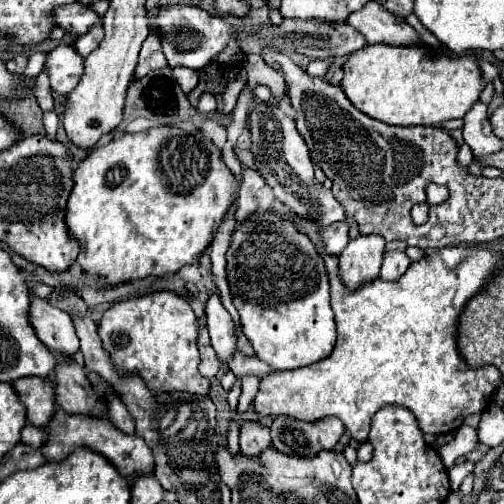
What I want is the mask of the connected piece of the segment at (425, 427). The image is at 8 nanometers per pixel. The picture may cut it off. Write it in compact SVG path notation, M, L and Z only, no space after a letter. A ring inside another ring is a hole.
M439 249L425 255L421 261L413 261L407 273L397 281L375 279L363 283L359 289L349 291L337 269L337 259L325 257L327 273L331 283L331 305L337 317L337 343L327 359L319 363L291 369L291 371L271 371L259 383L259 393L255 395L255 411L259 417L293 417L299 421L315 423L325 417L339 417L353 441L363 443L367 439L373 415L385 405L407 407L423 433L441 435L455 431L463 425L467 415L483 413L485 401L491 401L497 385L501 383L501 373L495 367L469 369L457 351L457 321L463 311L463 303L471 299L491 275L503 265L503 255L489 249Z

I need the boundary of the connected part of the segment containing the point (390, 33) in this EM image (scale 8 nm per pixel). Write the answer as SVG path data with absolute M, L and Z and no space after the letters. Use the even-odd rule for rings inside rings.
M369 1L361 11L349 17L347 21L359 33L365 35L369 45L385 43L397 47L415 47L423 45L417 31L405 23L405 19L393 17L389 11L381 7L381 3Z

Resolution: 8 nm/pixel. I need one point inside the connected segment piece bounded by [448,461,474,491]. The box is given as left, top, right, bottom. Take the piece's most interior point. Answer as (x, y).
(456, 474)

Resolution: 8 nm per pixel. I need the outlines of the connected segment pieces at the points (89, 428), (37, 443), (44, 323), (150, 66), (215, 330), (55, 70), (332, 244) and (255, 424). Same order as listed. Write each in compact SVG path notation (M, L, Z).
M59 411L47 425L47 433L49 433L49 441L41 447L41 451L43 451L43 455L47 455L49 461L63 461L73 453L73 449L87 447L87 449L103 455L105 459L109 459L123 477L137 475L137 473L153 473L153 469L155 469L155 459L153 459L153 453L147 447L147 443L137 435L121 433L117 427L111 425L109 419L101 419L101 417L97 419L97 417L89 417L89 415L69 417L63 411Z
M25 425L21 431L21 441L27 443L29 447L41 447L43 441L47 439L47 433L43 431L43 427L35 427L35 425Z
M33 297L29 305L29 323L49 351L67 351L69 355L77 351L79 339L75 335L73 319L67 311L53 307L45 299Z
M151 31L139 51L139 61L137 61L133 77L141 79L143 75L147 75L155 69L163 69L163 67L167 67L167 59L159 47L159 35L155 35L155 31Z
M213 291L211 297L205 303L205 315L207 315L207 329L211 335L211 345L217 351L219 359L227 363L235 351L235 327L231 321L231 315L223 307L219 293Z
M57 45L45 59L45 69L51 79L51 91L67 95L75 89L83 75L83 57L75 55L71 45Z
M335 223L321 231L321 241L325 241L327 251L331 255L339 255L347 243L349 243L349 225L347 223Z
M243 421L241 423L241 441L239 441L241 453L245 457L257 459L265 449L271 447L271 435L269 429L265 425L261 425L259 421Z

